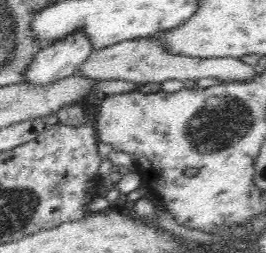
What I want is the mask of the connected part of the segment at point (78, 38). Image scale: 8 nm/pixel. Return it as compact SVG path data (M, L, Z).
M84 30L75 31L38 51L22 82L40 85L73 76L91 53L90 36Z

